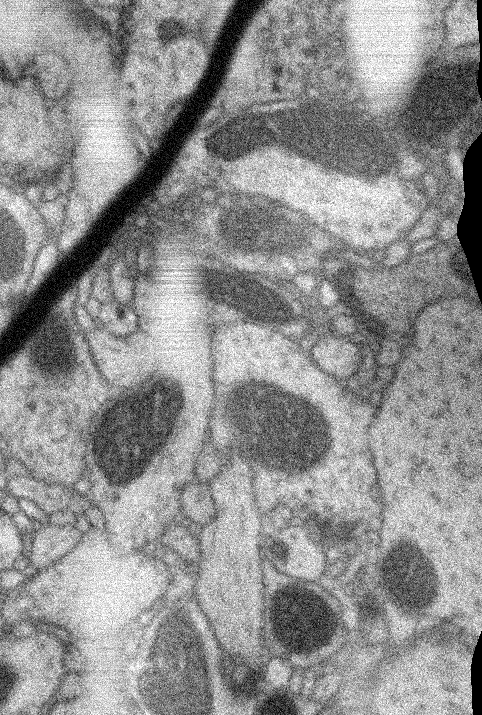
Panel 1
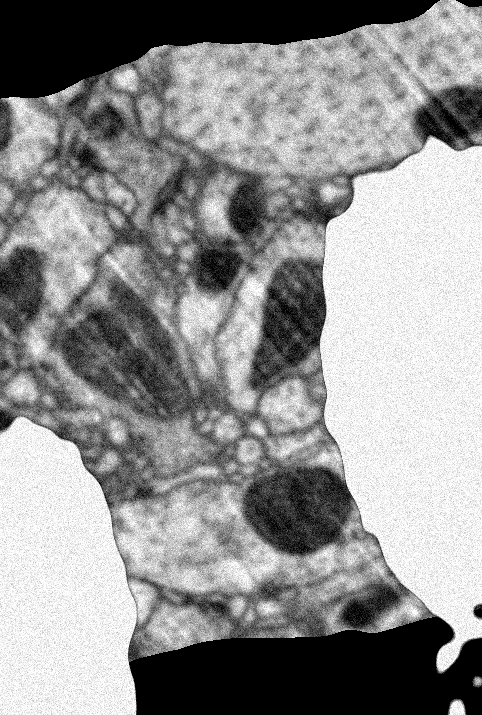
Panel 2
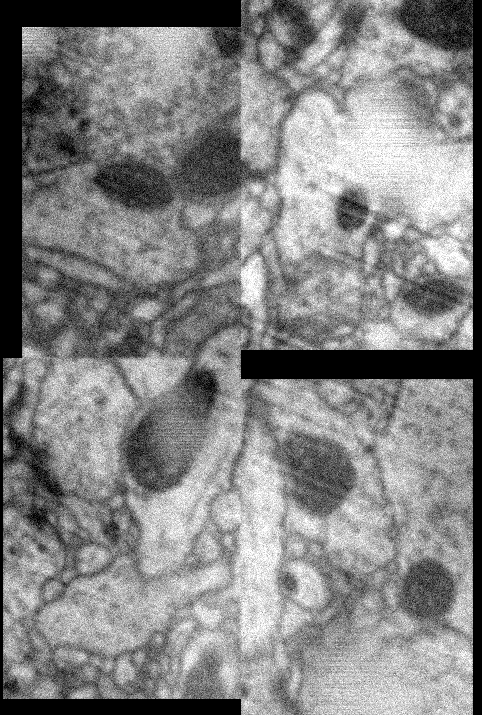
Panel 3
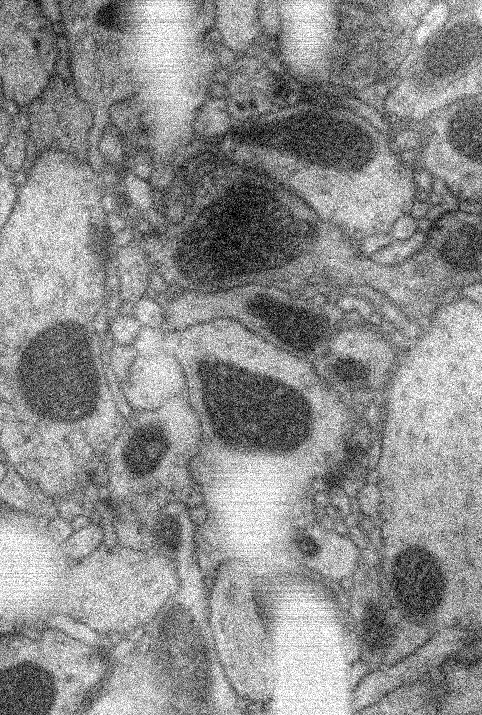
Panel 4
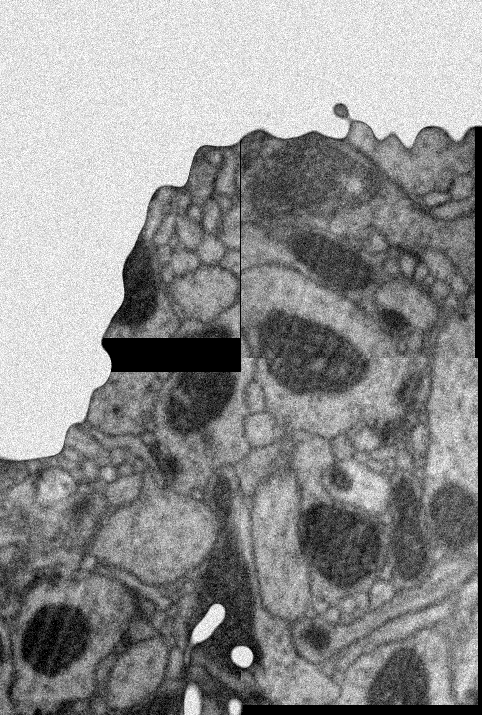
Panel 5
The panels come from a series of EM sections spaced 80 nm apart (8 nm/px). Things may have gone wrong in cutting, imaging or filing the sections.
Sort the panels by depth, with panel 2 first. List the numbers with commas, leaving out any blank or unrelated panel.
2, 4, 5, 1, 3

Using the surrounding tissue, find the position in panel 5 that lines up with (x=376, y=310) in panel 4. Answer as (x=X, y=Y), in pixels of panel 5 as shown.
(x=432, y=266)

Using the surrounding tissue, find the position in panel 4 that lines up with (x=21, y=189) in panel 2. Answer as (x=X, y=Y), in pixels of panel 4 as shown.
(x=420, y=156)

